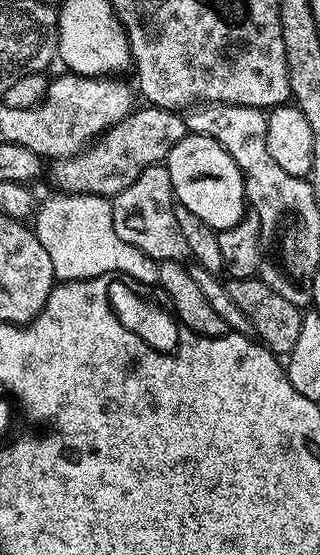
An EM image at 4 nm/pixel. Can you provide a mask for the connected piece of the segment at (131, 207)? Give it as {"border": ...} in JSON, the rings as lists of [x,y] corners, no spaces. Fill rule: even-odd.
{"border":[[[164,164],[152,165],[131,183],[131,187],[112,198],[115,231],[125,243],[139,247],[152,261],[184,262],[190,256],[188,245],[175,219],[175,198],[171,175]]]}

